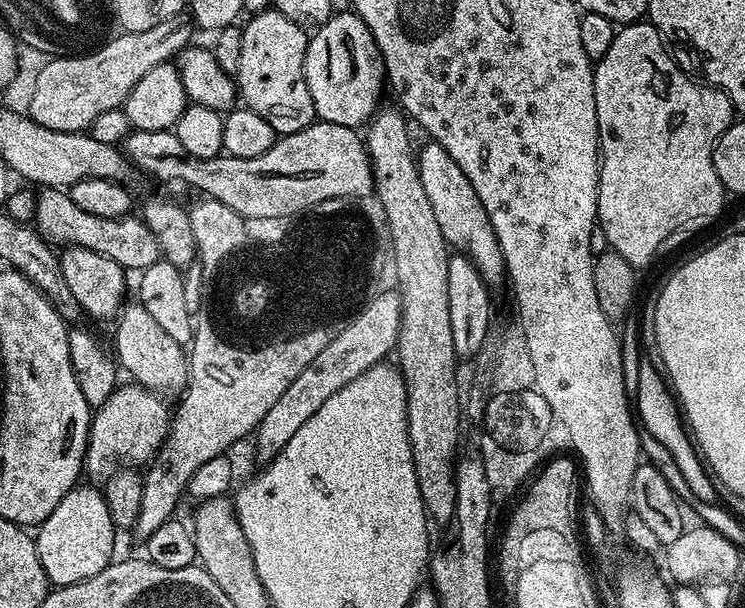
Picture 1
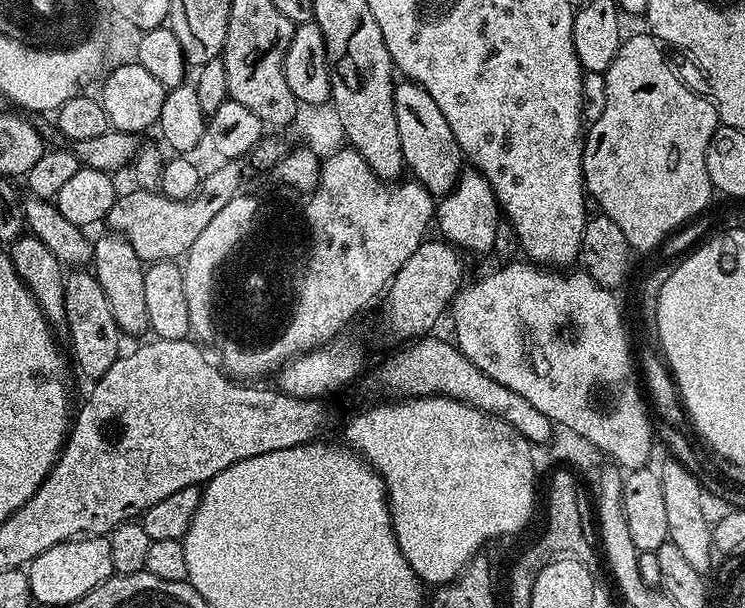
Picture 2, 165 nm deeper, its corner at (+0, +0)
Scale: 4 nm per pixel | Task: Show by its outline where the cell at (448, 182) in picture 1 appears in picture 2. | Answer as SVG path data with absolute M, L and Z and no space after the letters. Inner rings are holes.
M404 80L396 84L394 104L398 118L398 138L402 138L405 169L410 170L414 179L426 186L426 190L434 198L449 196L462 171L462 153L459 142L454 138L454 130L450 130L450 125L447 124L442 110L438 110L434 98L430 98L430 94L426 94L426 90L422 90L422 86L418 86L413 80Z

